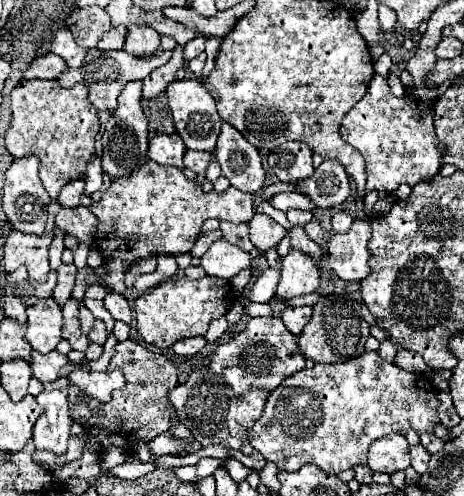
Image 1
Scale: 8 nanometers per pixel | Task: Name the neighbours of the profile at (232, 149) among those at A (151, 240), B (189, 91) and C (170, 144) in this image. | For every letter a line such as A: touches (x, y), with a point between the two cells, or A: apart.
A: touches (242, 190)
B: touches (218, 136)
C: apart

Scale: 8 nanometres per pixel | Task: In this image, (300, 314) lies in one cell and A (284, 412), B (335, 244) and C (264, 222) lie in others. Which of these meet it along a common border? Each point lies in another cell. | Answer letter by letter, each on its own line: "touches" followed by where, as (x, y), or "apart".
A: apart
B: apart
C: apart

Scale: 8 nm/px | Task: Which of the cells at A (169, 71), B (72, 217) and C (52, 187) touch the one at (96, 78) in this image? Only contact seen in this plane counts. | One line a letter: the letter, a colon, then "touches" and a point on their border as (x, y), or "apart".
A: touches (159, 66)
B: apart
C: touches (76, 84)

